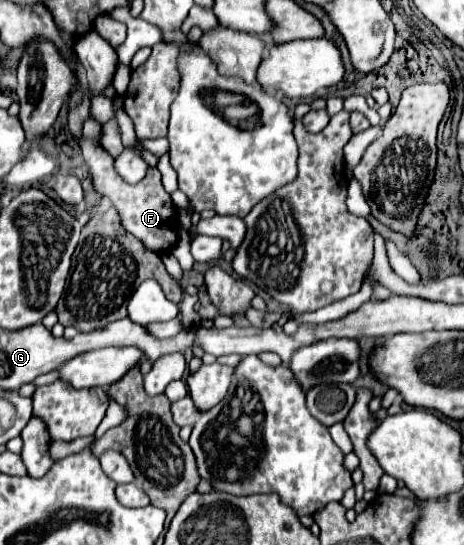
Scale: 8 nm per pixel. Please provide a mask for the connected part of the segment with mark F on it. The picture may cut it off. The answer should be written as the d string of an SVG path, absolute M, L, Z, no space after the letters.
M78 88L68 98L68 104L70 104L70 112L68 112L70 132L76 136L76 140L82 146L82 154L84 154L84 160L88 164L88 172L92 174L94 188L102 196L108 196L112 200L112 204L118 208L120 216L122 216L124 228L130 234L134 234L136 238L140 238L150 250L154 250L154 252L166 252L166 250L174 248L174 244L178 240L178 234L176 234L176 214L178 214L178 208L172 204L170 194L164 190L164 186L160 182L158 168L150 168L148 174L146 174L146 178L144 178L144 182L140 182L140 184L129 184L125 182L120 178L120 174L116 174L114 160L102 148L96 148L96 144L90 142L90 140L82 140L80 128L82 128L82 120L88 118L88 108L90 108L88 94L80 102L80 88Z

